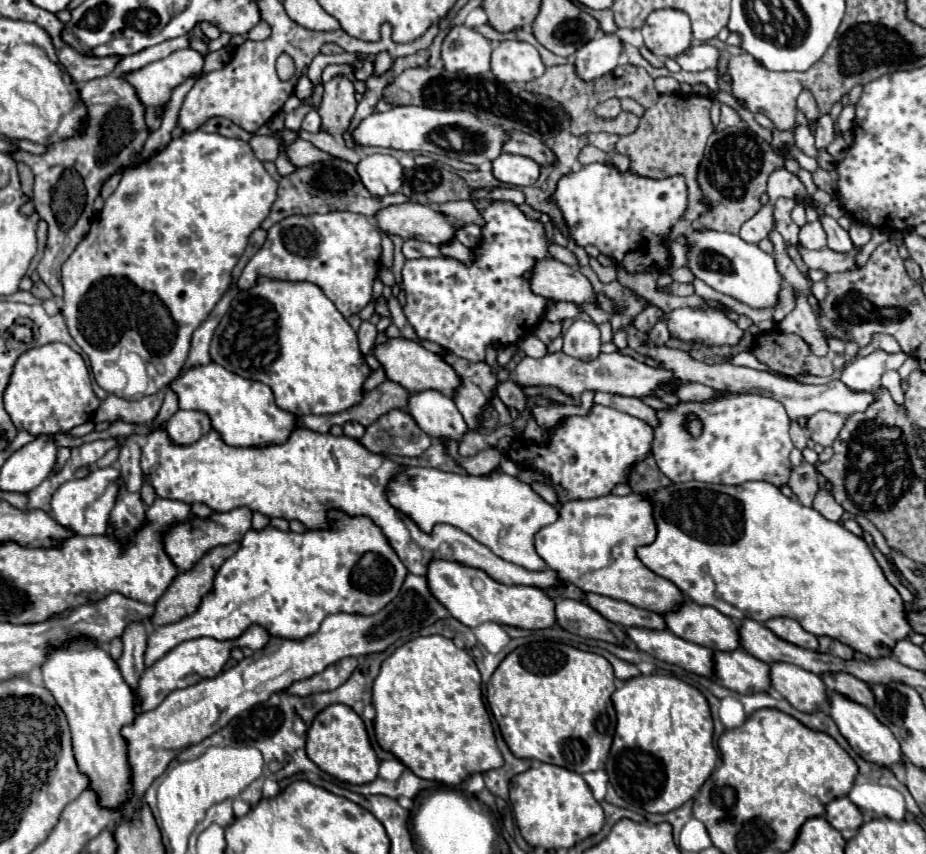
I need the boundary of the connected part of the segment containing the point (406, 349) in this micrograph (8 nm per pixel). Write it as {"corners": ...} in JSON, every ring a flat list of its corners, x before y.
{"corners":[[404,337,388,339,384,345,378,345,374,353,384,367,386,377,390,381,400,383,408,391,428,391,428,389,432,389,432,391,440,391,440,393,452,397,452,391,456,391,456,383,460,383,460,379,456,379,456,371,452,371,452,367,448,367,448,363,444,363,442,355,436,355,436,353,424,349,420,343,408,341]]}

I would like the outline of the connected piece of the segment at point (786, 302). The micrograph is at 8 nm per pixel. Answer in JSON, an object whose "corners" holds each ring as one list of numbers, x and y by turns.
{"corners":[[784,287,782,289,782,293,780,293,780,303,778,303,778,307,776,307,776,311,773,313,773,319,776,323,780,322,780,319,784,319,788,313,790,313,790,295,794,293,794,289,792,287]]}

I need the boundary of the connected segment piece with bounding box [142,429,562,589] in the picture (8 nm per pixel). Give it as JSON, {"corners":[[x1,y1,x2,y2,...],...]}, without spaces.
{"corners":[[296,429,284,445,274,445,274,447,264,447,264,449,230,447,220,439,220,435,216,431,206,433,202,439,198,439,192,445,186,445,186,447,172,445,166,431,152,431,146,437,146,443,142,445,142,471,148,479,148,483,156,489,156,493,160,497,178,499,178,501,184,501,188,505,206,503,212,511,232,511,236,507,250,507,252,511,260,511,266,517,282,517,286,521,296,519,306,529,330,527,328,511,340,509,348,517,364,515,364,517,372,519,372,523,376,523,376,527,380,527,380,531,388,539,390,547,396,551,400,561,414,575,426,575,428,563,432,559,448,559,454,563,464,563,468,567,482,569,494,581,504,583,504,585,526,585,526,587,538,587,538,589,562,587,556,571,552,571,552,569,536,571,536,573,524,571,522,567,516,567,514,563,508,563,508,561,492,555,492,551,488,547,474,541,470,535,464,535,464,531,460,531,456,527,448,527,444,523,438,523,430,533,420,531,420,527,416,527,416,523,412,519,408,519,408,515,404,515,402,511,396,511,396,507,392,507,388,503,388,495,386,495,388,479,392,479,392,475,396,475,396,471,400,471,400,467,404,467,404,465,400,465,400,463,396,463,384,455,368,451,356,439,350,439,346,435,334,437,330,433,322,435,322,433,316,433,310,429]]}

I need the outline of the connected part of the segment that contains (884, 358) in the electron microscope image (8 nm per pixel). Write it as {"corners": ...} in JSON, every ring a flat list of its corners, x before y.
{"corners":[[876,349,874,353,852,361,844,373,842,373,842,381,852,387,852,389,860,389,860,391,868,391,880,385,880,377,882,373,890,371,890,369,900,369,902,363,906,361,906,353,886,353,882,349]]}

